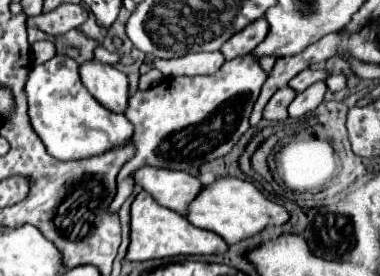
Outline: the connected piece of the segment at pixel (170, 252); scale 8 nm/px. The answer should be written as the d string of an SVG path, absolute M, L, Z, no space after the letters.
M140 192L132 202L132 234L126 260L162 260L172 256L210 256L224 254L228 244L210 230L200 230L186 222L180 214L170 208L160 206L148 192Z

